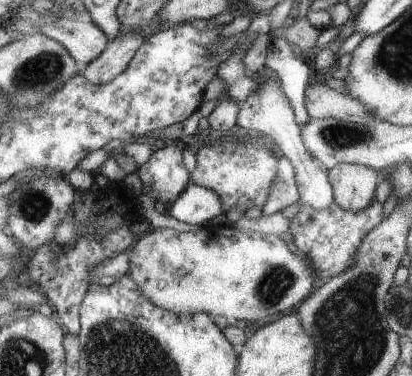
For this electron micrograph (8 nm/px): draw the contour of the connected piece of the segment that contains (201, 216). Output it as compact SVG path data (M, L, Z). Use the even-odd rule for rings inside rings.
M191 183L169 208L172 217L192 226L205 226L208 220L226 213L220 194L212 188Z

